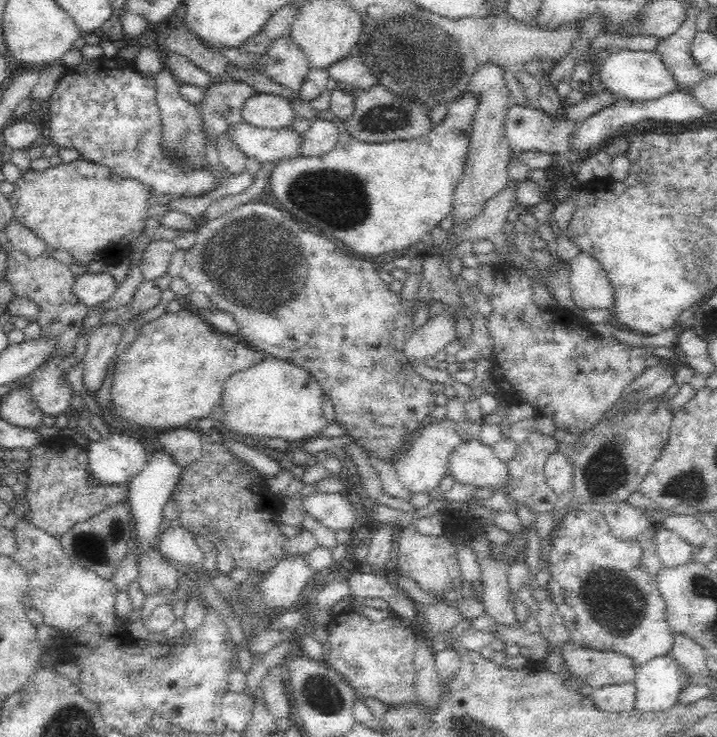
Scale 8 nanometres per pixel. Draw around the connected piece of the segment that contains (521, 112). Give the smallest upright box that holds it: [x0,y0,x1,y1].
[503,105,581,155]

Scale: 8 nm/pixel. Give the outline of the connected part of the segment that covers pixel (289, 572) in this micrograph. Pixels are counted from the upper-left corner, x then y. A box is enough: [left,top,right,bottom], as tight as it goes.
[252,555,314,610]

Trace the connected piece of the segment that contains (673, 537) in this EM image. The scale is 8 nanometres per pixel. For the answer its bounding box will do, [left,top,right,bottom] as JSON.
[655,522,697,569]

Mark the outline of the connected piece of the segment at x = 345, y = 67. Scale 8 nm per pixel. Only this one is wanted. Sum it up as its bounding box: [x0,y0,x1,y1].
[328,55,380,90]

